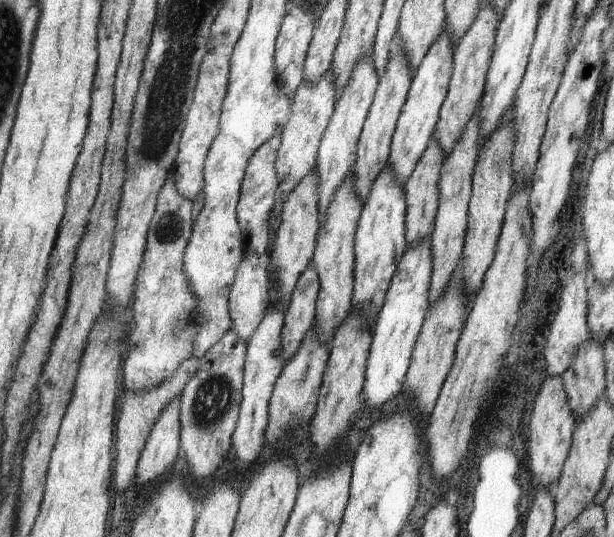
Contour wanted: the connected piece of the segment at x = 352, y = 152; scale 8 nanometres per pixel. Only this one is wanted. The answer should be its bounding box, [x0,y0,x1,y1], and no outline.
[316,55,378,229]

